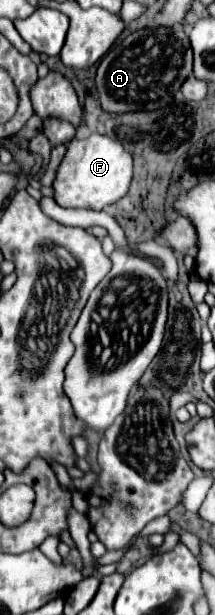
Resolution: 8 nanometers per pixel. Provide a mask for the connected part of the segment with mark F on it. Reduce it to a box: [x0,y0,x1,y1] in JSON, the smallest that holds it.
[54,133,132,211]

